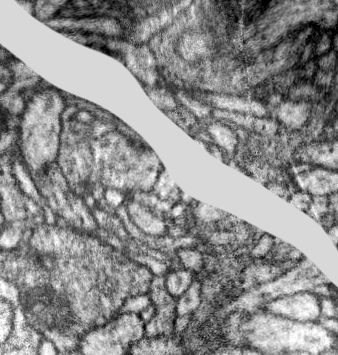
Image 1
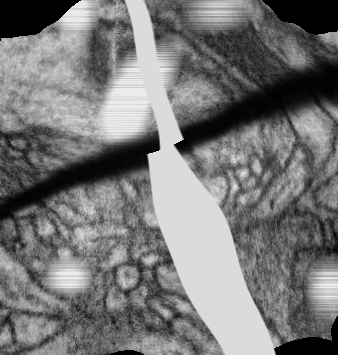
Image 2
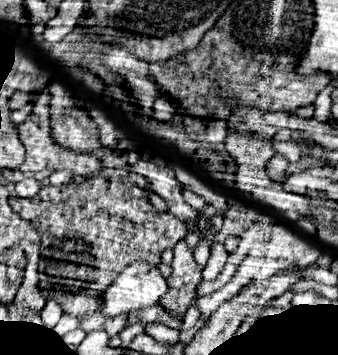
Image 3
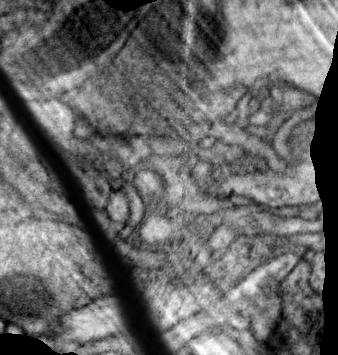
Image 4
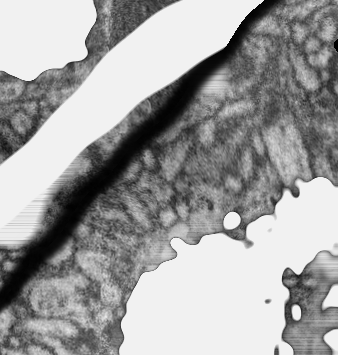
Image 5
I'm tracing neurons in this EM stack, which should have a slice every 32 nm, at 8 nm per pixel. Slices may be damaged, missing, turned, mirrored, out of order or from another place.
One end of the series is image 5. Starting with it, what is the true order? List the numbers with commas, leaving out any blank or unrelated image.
5, 3, 4, 1, 2

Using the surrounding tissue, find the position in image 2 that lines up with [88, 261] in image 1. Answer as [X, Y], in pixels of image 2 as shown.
[269, 252]

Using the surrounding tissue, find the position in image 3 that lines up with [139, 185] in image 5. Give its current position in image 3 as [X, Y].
[224, 155]

